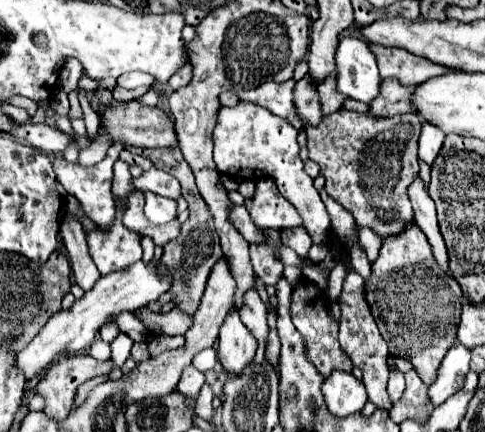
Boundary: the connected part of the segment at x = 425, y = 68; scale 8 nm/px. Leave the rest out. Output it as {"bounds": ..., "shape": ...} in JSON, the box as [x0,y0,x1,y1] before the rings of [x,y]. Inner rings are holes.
{"bounds":[369,43,447,85],"shape":[[[369,43],[369,49],[377,57],[381,77],[383,79],[395,77],[401,81],[401,85],[419,85],[435,75],[447,73],[445,67],[435,65],[423,57],[411,55],[399,47],[385,47],[385,45]]]}

